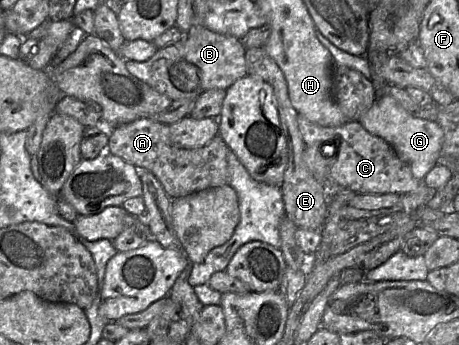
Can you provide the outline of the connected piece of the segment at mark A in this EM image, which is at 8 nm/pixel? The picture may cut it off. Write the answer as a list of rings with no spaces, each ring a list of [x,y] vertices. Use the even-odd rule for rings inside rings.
[[[140,118],[113,127],[107,151],[125,161],[150,170],[171,199],[229,183],[228,146],[218,134],[199,148],[181,148],[173,144],[169,125],[153,118]]]

